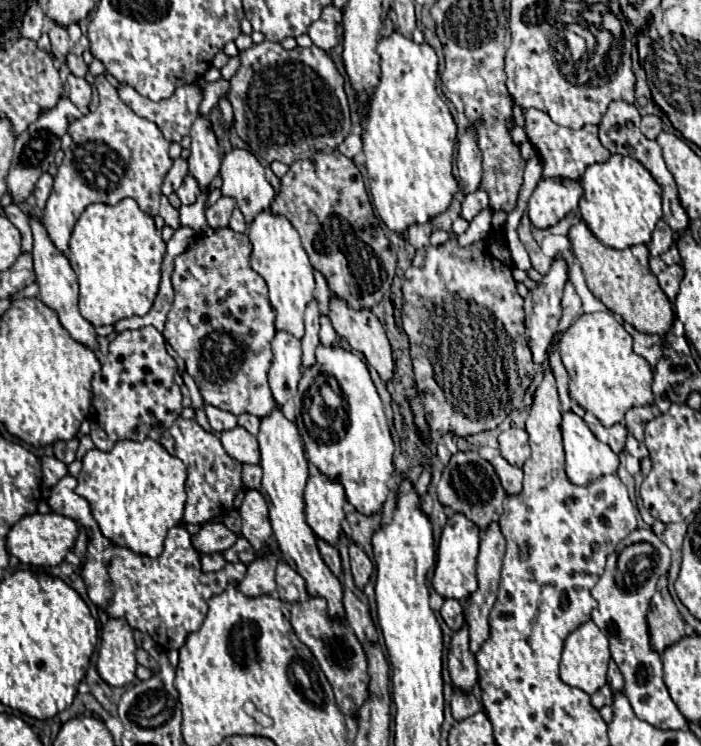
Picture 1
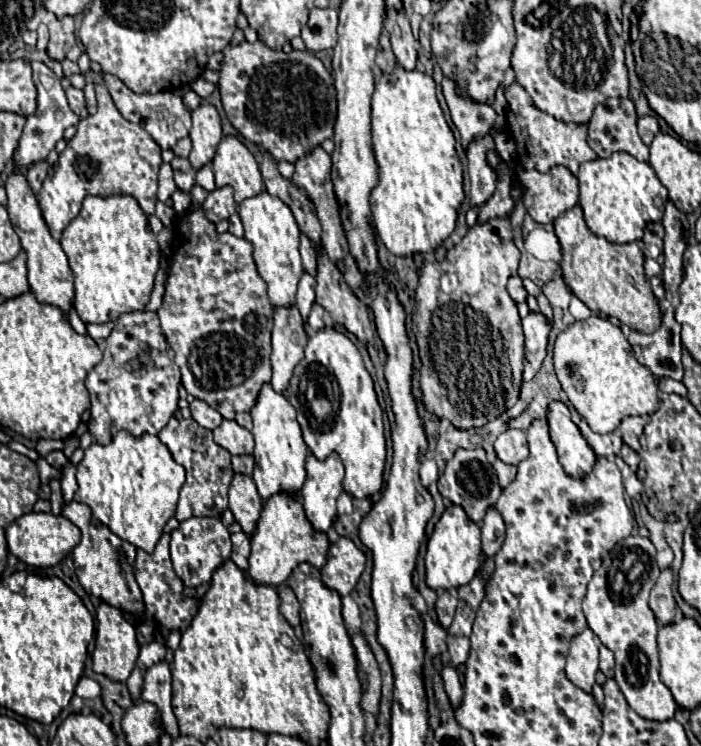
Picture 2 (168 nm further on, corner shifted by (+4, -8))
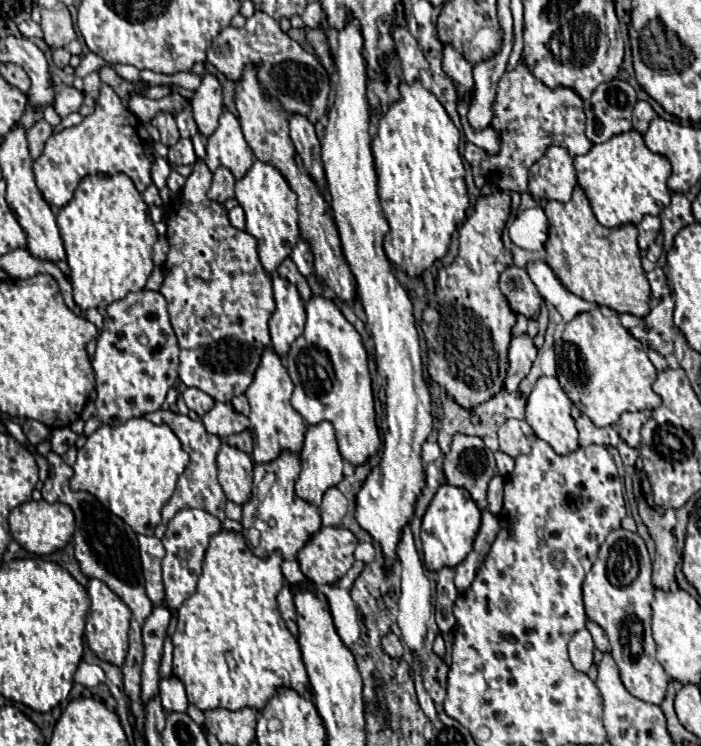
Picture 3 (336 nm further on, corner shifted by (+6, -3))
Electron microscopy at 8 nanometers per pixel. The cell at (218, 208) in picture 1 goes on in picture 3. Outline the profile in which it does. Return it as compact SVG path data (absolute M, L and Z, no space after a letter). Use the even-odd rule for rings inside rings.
M218 167L214 171L214 179L212 179L212 187L208 191L208 197L218 203L232 199L234 197L234 183L236 183L234 175L226 167Z

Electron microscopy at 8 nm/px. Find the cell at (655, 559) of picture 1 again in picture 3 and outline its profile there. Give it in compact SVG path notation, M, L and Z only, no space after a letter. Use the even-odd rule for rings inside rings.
M626 529L610 531L606 541L600 545L598 559L586 575L582 589L586 615L606 631L612 647L612 657L620 667L624 687L634 697L660 705L666 695L668 677L656 659L656 643L650 629L650 603L654 599L652 563L642 537Z

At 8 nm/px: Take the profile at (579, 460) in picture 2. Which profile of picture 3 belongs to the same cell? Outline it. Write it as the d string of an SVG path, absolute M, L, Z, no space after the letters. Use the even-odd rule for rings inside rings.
M546 375L534 383L532 393L526 399L526 423L534 429L536 437L550 443L550 447L560 455L566 455L578 449L578 431L574 427L574 419L570 417L570 407L572 407L572 401L560 387L558 379L546 377Z

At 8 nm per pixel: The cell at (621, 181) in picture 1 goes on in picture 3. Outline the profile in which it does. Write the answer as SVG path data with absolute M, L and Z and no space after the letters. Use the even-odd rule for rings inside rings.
M636 129L614 135L606 143L592 145L586 155L574 157L574 167L596 219L606 227L620 227L626 223L638 225L644 215L658 215L670 203L670 191L666 187L670 163L664 155L650 151Z

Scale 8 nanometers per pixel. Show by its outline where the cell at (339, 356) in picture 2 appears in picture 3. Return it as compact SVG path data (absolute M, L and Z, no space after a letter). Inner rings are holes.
M314 295L306 303L306 329L290 345L284 363L288 367L290 377L294 379L292 407L310 425L316 425L320 421L330 421L336 429L336 441L340 453L352 465L362 465L364 461L368 461L368 457L374 455L380 447L380 435L376 427L366 349L362 345L360 333L354 329L352 323L348 323L348 319L342 315L342 311L336 307L334 301ZM320 357L326 357L326 361L330 361L330 369L332 369L330 387L322 385L324 381L314 379L316 377L314 365L320 365Z

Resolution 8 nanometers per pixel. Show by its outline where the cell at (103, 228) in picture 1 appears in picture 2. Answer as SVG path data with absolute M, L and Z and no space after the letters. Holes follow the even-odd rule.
M88 196L80 214L64 228L60 244L74 272L74 308L84 324L114 322L120 314L146 308L158 272L160 246L132 196Z

